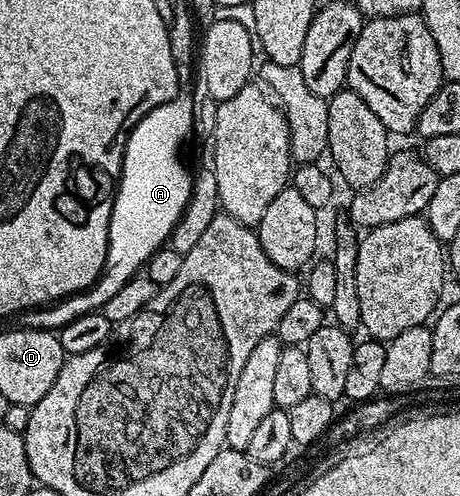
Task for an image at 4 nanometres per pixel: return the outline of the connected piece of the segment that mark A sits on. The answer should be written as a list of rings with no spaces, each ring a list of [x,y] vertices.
[[[181,97],[151,109],[151,113],[147,113],[136,123],[133,132],[129,134],[129,140],[125,143],[125,163],[121,166],[117,197],[113,200],[113,216],[109,222],[109,252],[105,258],[105,270],[101,272],[92,287],[54,302],[44,309],[30,310],[24,316],[24,318],[26,317],[24,323],[26,328],[60,329],[71,321],[75,321],[75,317],[104,308],[105,302],[111,297],[115,297],[115,293],[119,293],[119,289],[123,289],[125,282],[138,274],[148,264],[150,257],[172,236],[173,227],[180,215],[184,213],[189,200],[191,171],[181,164],[181,146],[184,145],[185,138],[193,131],[194,118],[194,100]]]

